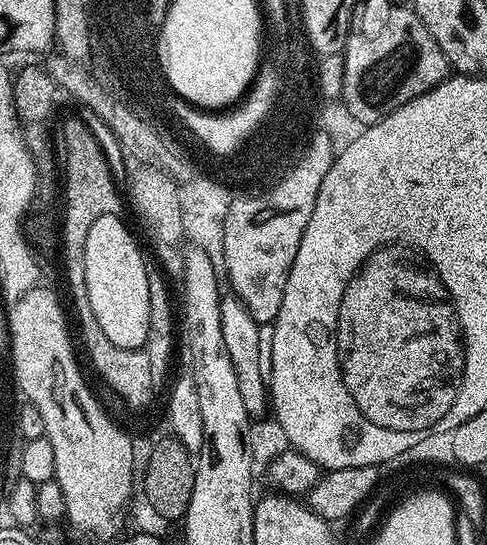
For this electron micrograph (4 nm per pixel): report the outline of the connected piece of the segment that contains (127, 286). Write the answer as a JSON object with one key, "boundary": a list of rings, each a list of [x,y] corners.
{"boundary":[[[116,213],[111,215],[99,215],[95,223],[91,223],[91,231],[87,231],[87,243],[85,244],[85,278],[87,279],[87,299],[91,299],[91,312],[95,314],[95,320],[99,322],[99,327],[103,327],[103,335],[115,343],[115,347],[127,347],[128,349],[142,348],[149,339],[149,288],[147,287],[147,258],[141,254],[141,249],[137,246],[137,241],[133,238],[133,233],[121,222],[122,218]]]}

